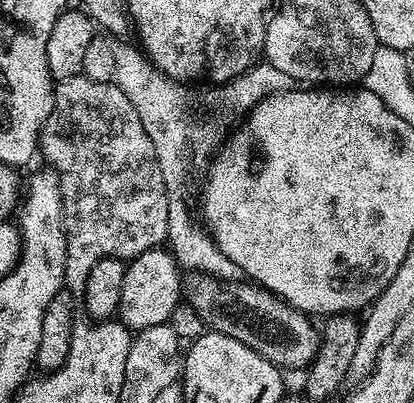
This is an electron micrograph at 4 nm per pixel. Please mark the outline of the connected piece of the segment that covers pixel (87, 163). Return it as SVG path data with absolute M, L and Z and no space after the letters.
M79 75L77 77L67 77L60 79L55 86L54 107L52 108L49 119L42 126L42 132L39 135L39 152L44 156L44 162L50 169L59 176L59 191L63 201L63 230L67 234L67 251L65 252L65 276L63 285L68 290L81 292L85 288L85 280L89 280L89 272L97 260L106 258L122 258L130 260L141 256L141 252L160 249L167 242L169 200L167 199L168 190L162 177L161 169L155 154L155 147L149 136L145 133L141 118L132 102L127 99L123 90L110 81L89 80L88 77Z

